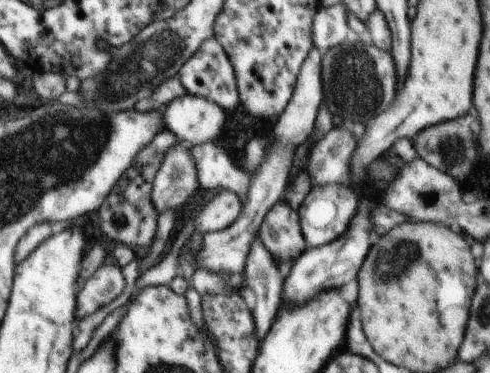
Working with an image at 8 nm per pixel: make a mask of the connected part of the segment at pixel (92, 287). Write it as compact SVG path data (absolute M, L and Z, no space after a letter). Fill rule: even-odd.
M104 263L77 295L79 315L91 315L99 307L109 305L115 297L123 293L123 289L125 289L125 279L121 267L113 263L111 265Z

